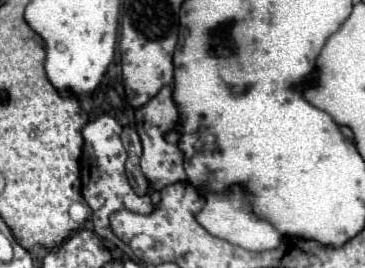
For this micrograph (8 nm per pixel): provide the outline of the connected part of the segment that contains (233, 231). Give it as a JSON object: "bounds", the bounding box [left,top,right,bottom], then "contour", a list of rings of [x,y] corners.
{"bounds":[194,187,282,251],"contour":[[[234,187],[228,191],[228,195],[208,195],[206,197],[206,205],[202,207],[202,211],[198,211],[194,215],[194,219],[214,237],[230,241],[232,245],[238,245],[242,249],[248,251],[270,251],[276,249],[282,243],[282,235],[264,219],[256,217],[252,211],[244,209],[244,201],[242,201],[242,189]]]}

